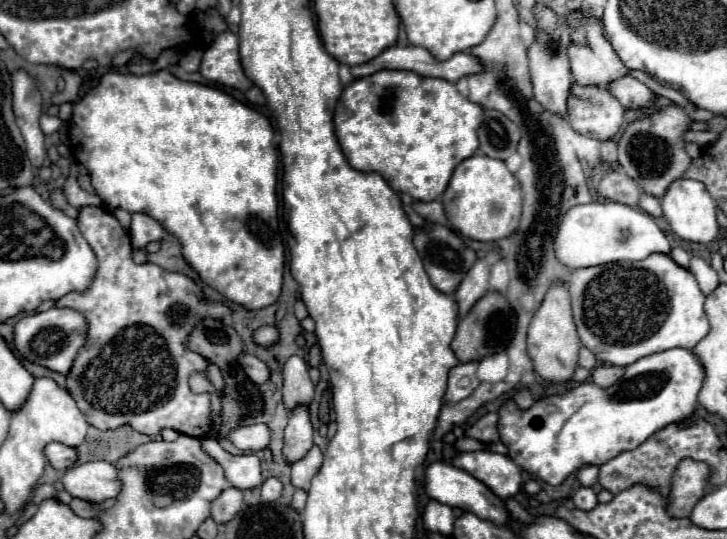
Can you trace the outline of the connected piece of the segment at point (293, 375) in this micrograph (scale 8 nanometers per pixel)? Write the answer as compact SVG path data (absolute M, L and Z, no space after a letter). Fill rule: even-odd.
M290 356L284 364L284 406L288 410L298 404L310 404L314 398L314 384L308 376L308 364L302 356Z

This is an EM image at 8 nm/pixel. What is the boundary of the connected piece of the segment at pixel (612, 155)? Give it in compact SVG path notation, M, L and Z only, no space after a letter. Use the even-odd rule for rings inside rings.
M614 140L602 142L602 160L608 164L616 164L616 160L618 160L616 156L618 156L618 144Z

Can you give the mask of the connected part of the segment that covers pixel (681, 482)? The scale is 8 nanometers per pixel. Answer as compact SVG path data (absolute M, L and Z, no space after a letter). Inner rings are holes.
M684 460L672 478L672 494L668 510L676 518L684 518L692 512L694 504L706 494L708 466L696 460Z

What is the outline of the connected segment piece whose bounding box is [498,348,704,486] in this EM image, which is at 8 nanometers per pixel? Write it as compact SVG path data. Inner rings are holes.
M684 348L664 350L646 356L636 364L630 364L622 380L606 390L598 388L592 382L584 382L578 388L566 392L564 396L552 396L552 398L544 398L542 402L536 402L526 412L520 412L516 404L508 400L500 408L500 424L498 424L500 438L508 446L510 458L518 466L526 468L532 476L556 486L574 470L586 464L602 466L604 462L616 458L622 452L636 450L642 442L646 442L652 434L656 434L664 426L672 422L682 422L688 416L692 416L696 410L696 396L702 388L702 382L704 382L704 370L692 350L684 350ZM548 406L552 406L554 410L550 412Z

